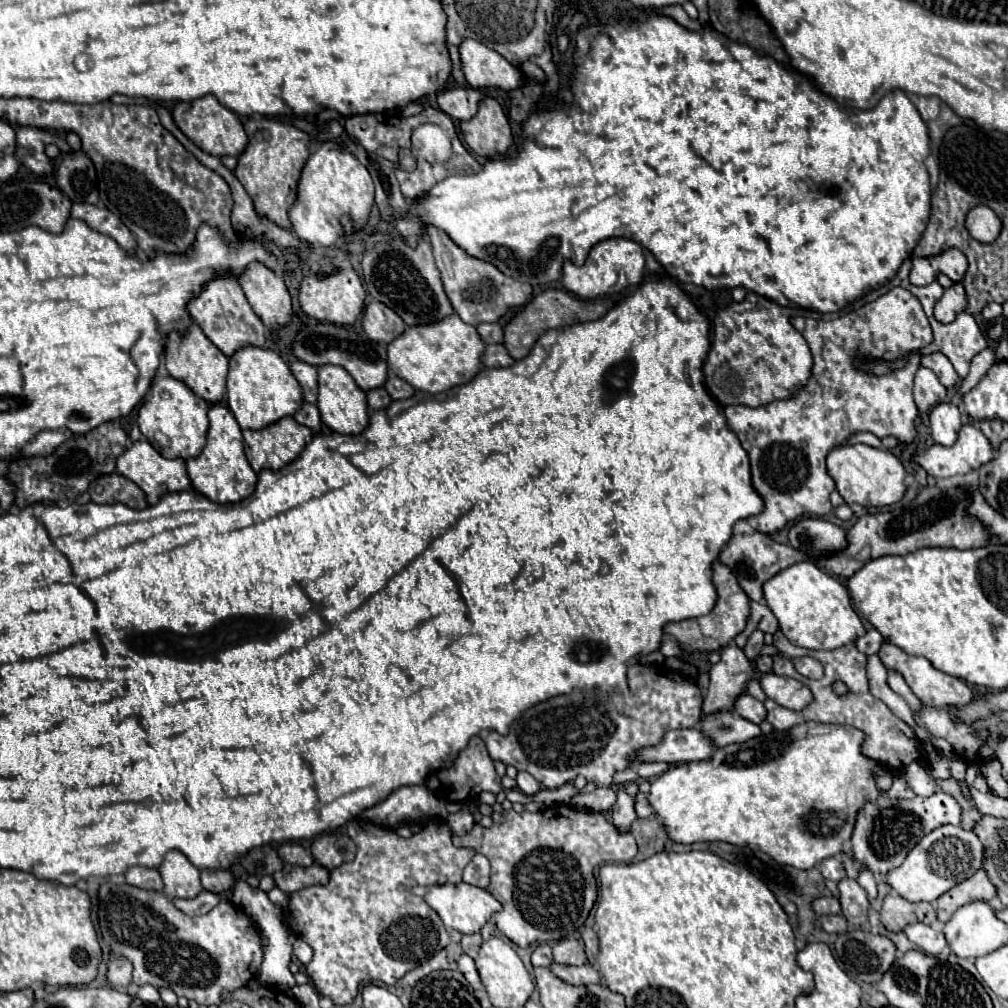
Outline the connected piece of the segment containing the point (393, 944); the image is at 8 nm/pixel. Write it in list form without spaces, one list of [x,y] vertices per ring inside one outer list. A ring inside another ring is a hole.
[[[356,818],[348,824],[348,836],[356,844],[356,858],[334,868],[330,872],[328,886],[304,888],[292,894],[288,904],[292,932],[314,950],[314,958],[306,966],[306,974],[310,976],[314,988],[338,1006],[354,1002],[362,984],[376,980],[384,982],[386,986],[396,984],[406,972],[414,970],[416,966],[426,962],[426,958],[430,960],[436,952],[448,946],[450,938],[440,916],[432,908],[428,908],[428,904],[420,896],[412,894],[412,888],[416,884],[458,884],[462,880],[464,866],[474,856],[474,850],[456,848],[452,844],[452,834],[446,822],[430,822],[412,838],[402,838],[394,830],[386,830],[364,822],[364,818]]]

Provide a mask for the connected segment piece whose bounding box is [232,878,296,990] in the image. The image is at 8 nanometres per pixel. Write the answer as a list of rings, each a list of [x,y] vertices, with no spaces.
[[[236,878],[234,886],[232,886],[232,902],[236,906],[240,906],[256,922],[256,928],[260,930],[260,938],[262,938],[262,946],[264,946],[264,962],[260,966],[258,980],[266,986],[278,986],[280,990],[294,988],[296,980],[288,966],[290,966],[290,958],[292,958],[292,942],[296,936],[288,930],[288,926],[284,922],[284,912],[280,908],[276,908],[260,888],[252,888],[252,886],[244,884],[240,878]]]

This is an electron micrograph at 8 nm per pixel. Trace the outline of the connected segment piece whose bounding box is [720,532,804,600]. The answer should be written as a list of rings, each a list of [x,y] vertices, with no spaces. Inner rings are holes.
[[[754,532],[754,534],[738,534],[738,536],[732,536],[730,542],[722,548],[720,552],[720,562],[726,564],[738,578],[740,586],[744,588],[744,592],[752,598],[752,600],[760,600],[764,594],[762,594],[762,586],[764,582],[768,582],[772,576],[776,576],[778,572],[782,572],[784,568],[792,566],[792,564],[798,564],[804,560],[804,554],[794,550],[792,546],[788,544],[778,544],[774,542],[770,536],[766,534],[760,534],[760,532]]]

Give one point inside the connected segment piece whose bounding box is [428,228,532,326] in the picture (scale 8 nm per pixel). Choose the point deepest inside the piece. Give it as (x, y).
(479, 292)

